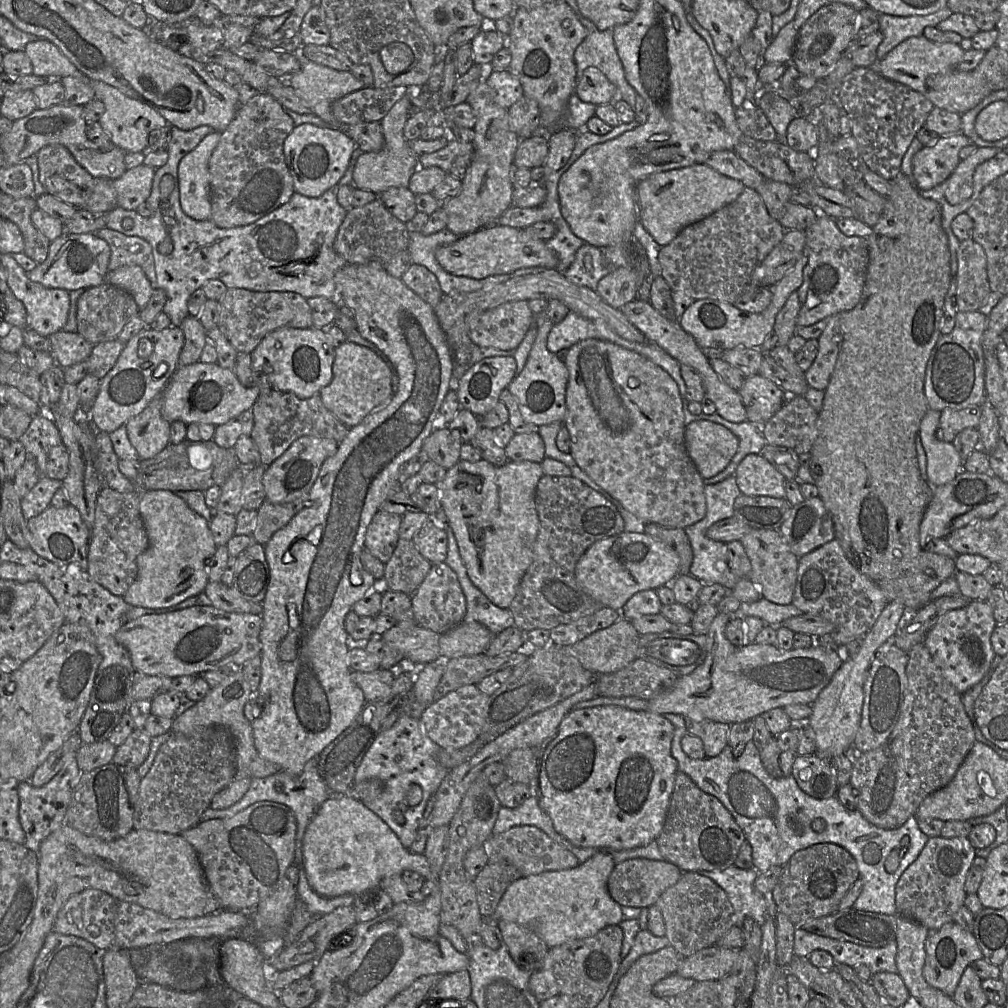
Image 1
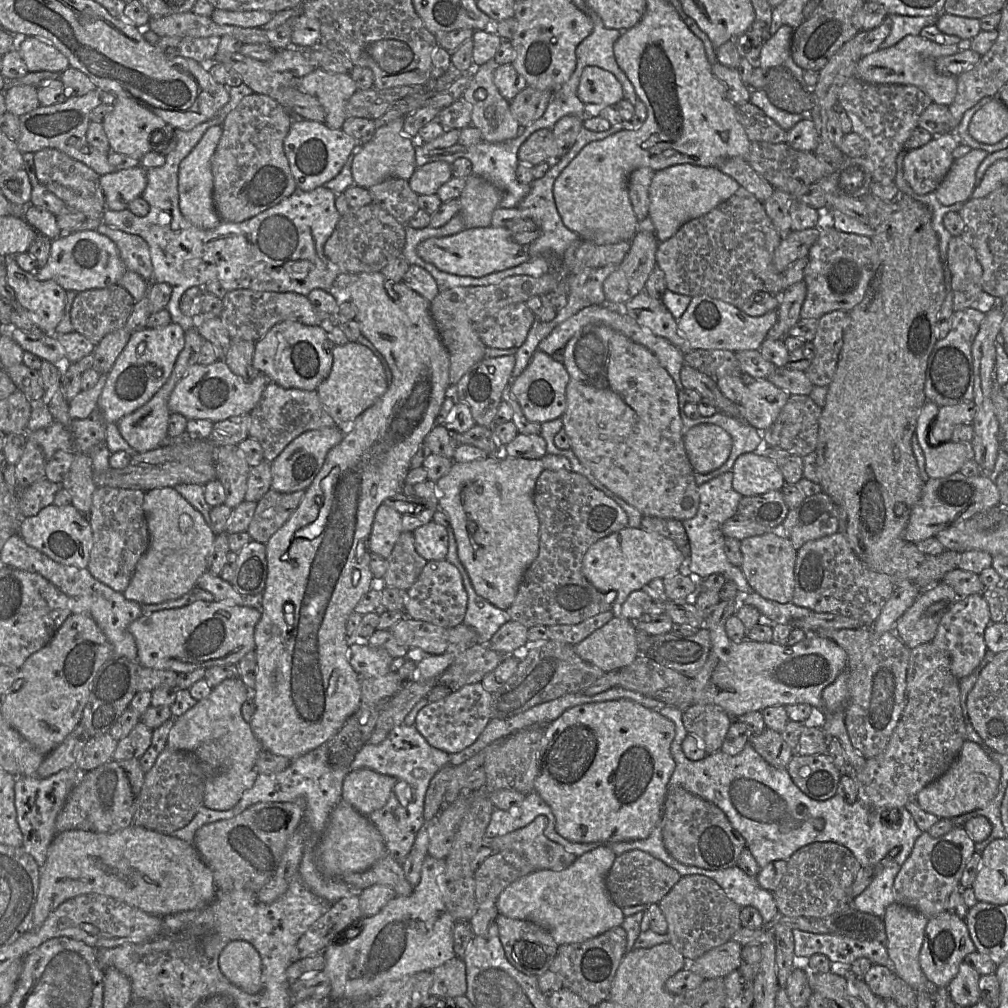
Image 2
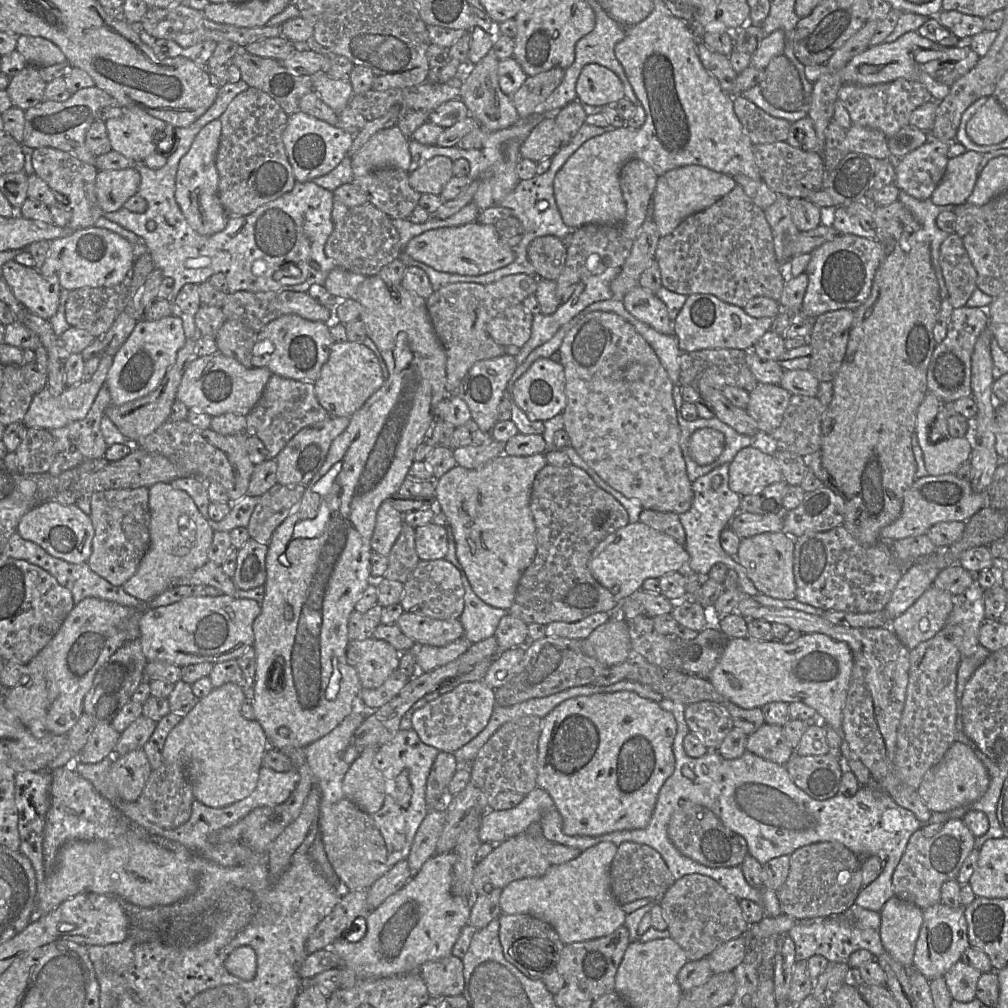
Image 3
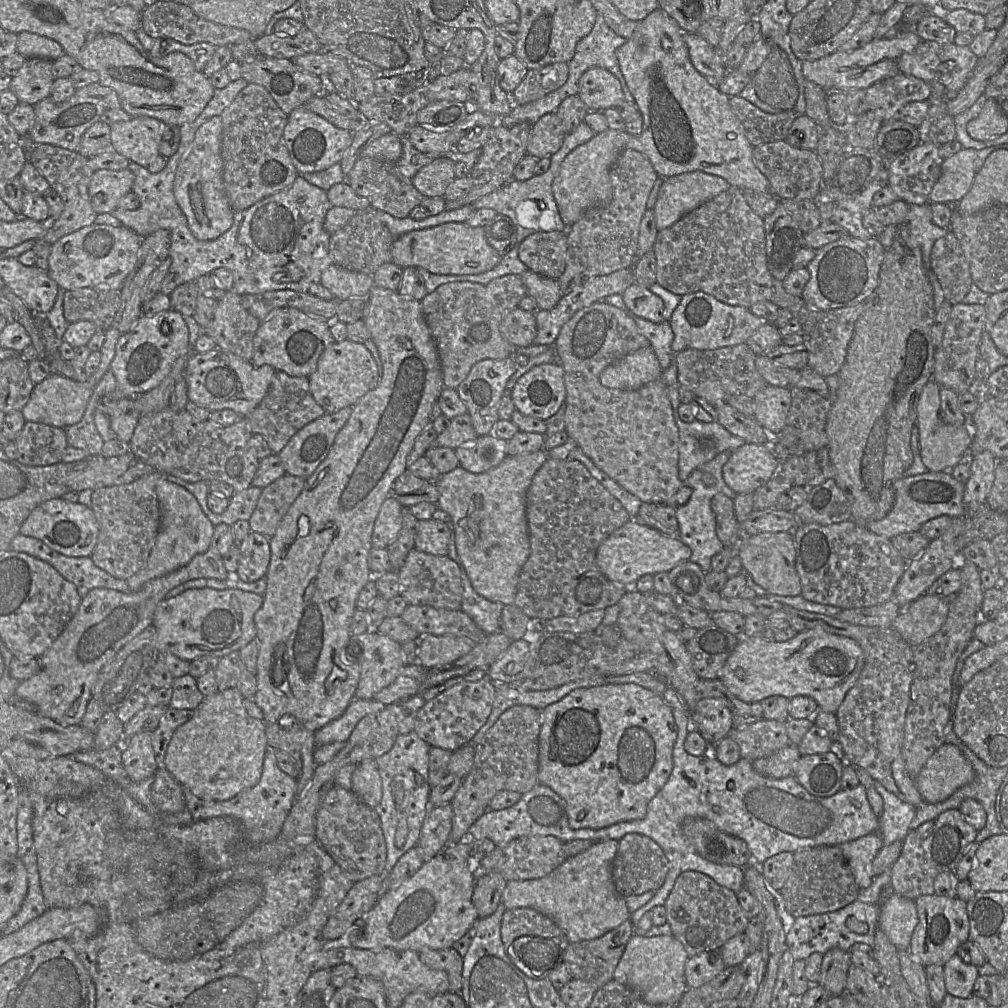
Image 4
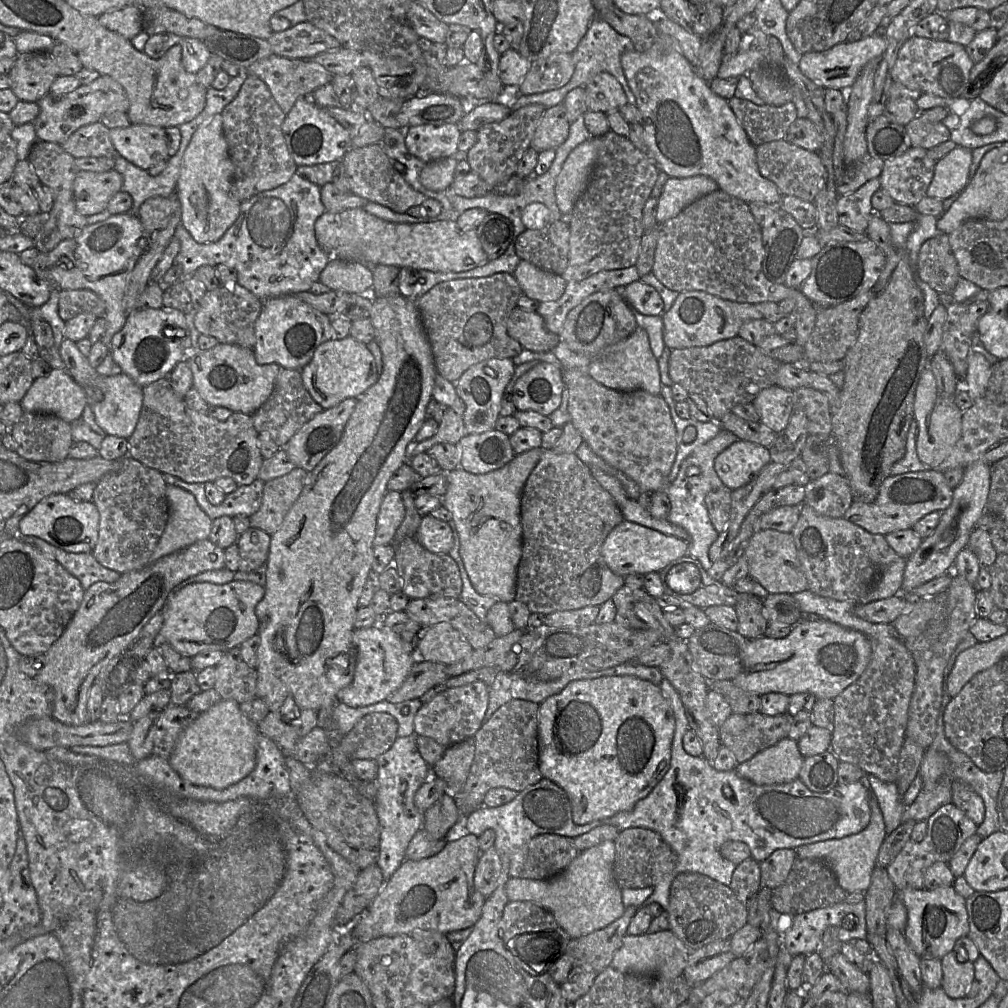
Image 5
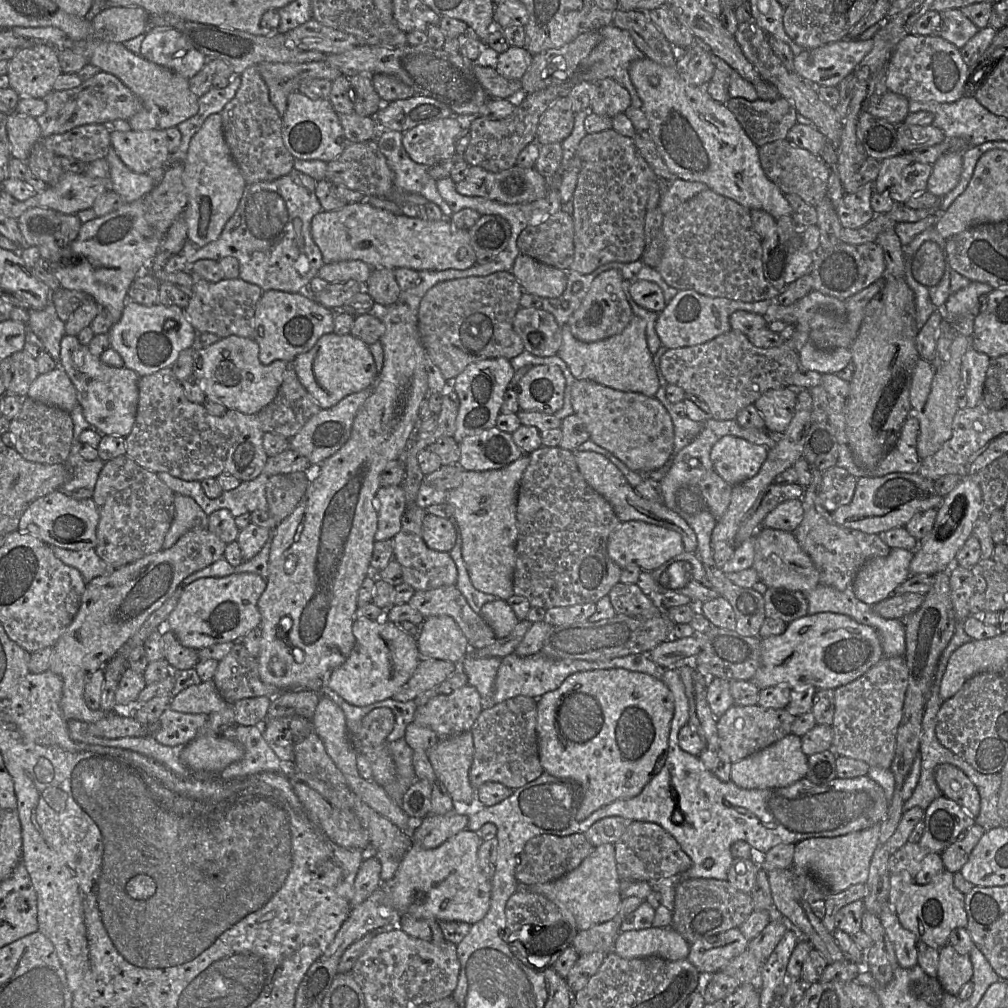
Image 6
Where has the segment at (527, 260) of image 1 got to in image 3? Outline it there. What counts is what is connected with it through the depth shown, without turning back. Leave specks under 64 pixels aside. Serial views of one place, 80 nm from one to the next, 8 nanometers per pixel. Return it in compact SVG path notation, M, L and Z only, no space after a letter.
M471 222L461 226L437 228L412 238L406 253L440 272L478 276L506 267L515 260L512 248L503 243L494 225Z

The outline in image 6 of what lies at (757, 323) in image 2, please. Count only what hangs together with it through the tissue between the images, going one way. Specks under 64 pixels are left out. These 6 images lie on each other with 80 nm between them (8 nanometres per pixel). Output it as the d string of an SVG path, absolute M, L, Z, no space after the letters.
M681 290L658 314L656 332L662 345L668 349L703 344L732 329L729 318L735 311L744 310L765 315L773 302L775 301L742 302L728 298L709 297L695 290Z

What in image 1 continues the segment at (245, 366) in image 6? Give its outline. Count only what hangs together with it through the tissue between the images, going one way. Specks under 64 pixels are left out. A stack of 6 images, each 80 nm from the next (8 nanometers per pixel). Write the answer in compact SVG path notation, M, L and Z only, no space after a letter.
M200 361L180 367L172 376L163 392L162 416L169 423L182 421L218 426L225 424L246 410L251 410L260 395L257 386L245 387L234 371L221 367L218 363Z

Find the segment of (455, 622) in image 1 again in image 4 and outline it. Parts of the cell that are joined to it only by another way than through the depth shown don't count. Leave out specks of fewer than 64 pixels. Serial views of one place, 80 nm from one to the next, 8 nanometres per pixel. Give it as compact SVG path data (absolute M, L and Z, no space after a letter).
M411 549L398 571L400 595L408 605L426 605L437 609L460 610L463 585L457 564L448 556L437 556Z

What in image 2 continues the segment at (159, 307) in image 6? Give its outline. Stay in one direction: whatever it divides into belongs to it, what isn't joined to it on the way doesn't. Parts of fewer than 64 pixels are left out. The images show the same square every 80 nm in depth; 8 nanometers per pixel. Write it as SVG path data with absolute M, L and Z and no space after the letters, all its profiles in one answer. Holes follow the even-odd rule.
M174 322L158 327L146 327L133 332L125 348L107 375L98 400L98 408L108 423L117 423L146 404L170 377L179 353L185 345L185 331ZM162 370L162 375L159 375Z

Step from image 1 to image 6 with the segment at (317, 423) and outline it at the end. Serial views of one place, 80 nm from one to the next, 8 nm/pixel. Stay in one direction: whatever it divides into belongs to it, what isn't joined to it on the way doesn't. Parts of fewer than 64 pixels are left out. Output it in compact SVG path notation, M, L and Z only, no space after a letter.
M289 366L275 398L257 416L264 432L291 439L321 408L312 399Z

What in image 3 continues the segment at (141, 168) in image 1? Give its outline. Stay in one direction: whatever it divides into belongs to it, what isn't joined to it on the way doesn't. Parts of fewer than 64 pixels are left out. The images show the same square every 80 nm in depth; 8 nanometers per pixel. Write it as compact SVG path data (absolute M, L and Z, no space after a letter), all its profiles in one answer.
M134 168L98 171L95 191L98 203L104 213L119 210L140 185L140 174Z

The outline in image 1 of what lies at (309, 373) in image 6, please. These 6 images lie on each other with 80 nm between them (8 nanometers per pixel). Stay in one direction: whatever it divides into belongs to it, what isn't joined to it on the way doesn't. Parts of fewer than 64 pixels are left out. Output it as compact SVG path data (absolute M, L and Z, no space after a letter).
M346 341L335 348L332 381L319 391L324 406L344 425L351 428L369 413L383 407L393 396L391 369L371 349Z

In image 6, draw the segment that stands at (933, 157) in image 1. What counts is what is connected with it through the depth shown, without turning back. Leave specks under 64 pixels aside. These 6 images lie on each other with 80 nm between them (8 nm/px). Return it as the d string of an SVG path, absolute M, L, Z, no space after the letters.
M911 152L886 158L881 161L878 176L873 182L874 192L887 193L895 203L904 204L911 197L926 191L932 170L933 165L915 161Z

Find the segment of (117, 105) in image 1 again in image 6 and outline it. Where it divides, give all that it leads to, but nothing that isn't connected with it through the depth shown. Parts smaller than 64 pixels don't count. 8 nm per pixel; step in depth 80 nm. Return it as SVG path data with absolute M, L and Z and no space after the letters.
M165 130L113 131L111 144L122 162L139 174L147 174L156 168L166 168L171 155Z

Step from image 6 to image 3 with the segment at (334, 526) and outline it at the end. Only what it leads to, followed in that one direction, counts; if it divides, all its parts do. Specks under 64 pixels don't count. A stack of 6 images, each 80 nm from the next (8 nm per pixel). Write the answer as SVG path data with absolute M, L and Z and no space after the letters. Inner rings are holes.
M378 275L367 276L358 287L354 299L361 306L359 319L364 323L367 336L377 346L387 366L388 378L384 380L382 387L350 416L349 425L332 441L323 465L305 486L305 492L301 500L275 529L268 543L266 581L264 584L265 593L261 602L260 614L255 618L252 626L254 632L253 647L256 654L256 673L251 688L251 698L254 719L262 727L267 738L268 747L277 750L285 747L305 748L312 742L331 732L359 703L362 686L358 672L354 666L349 665L346 661L347 646L350 642L348 638L348 623L357 600L369 584L373 582L370 570L370 557L372 553L371 538L376 524L377 512L385 500L391 498L398 492L414 462L416 448L433 426L433 414L437 404L446 396L449 396L446 391L446 353L434 331L427 311L426 300L416 293L404 289L401 284L387 285ZM275 661L279 662L279 669L278 674L273 675ZM280 727L287 727L289 729L287 737L279 734L278 729Z

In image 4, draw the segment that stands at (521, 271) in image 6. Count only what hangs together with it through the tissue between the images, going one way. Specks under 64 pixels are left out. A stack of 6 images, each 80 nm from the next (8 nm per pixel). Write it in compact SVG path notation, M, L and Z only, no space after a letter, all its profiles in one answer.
M530 269L521 276L527 288L527 296L533 297L542 310L553 309L561 299L558 280L541 276Z

